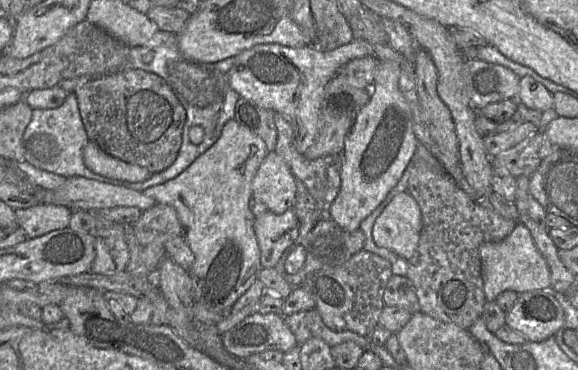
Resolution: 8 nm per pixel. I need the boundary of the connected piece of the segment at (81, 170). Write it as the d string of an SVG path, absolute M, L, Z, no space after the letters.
M69 93L64 103L57 108L32 110L31 120L22 137L24 143L28 142L33 136L39 134L50 135L55 139L57 144L57 155L51 160L38 160L29 150L26 150L25 158L33 166L65 178L79 176L90 180L122 186L122 183L118 180L98 175L85 166L83 161L83 148L88 142L88 137L81 119L77 97L74 93Z

